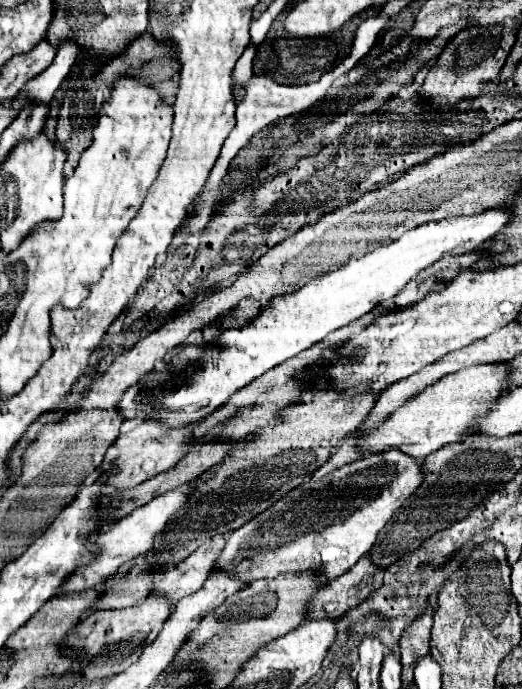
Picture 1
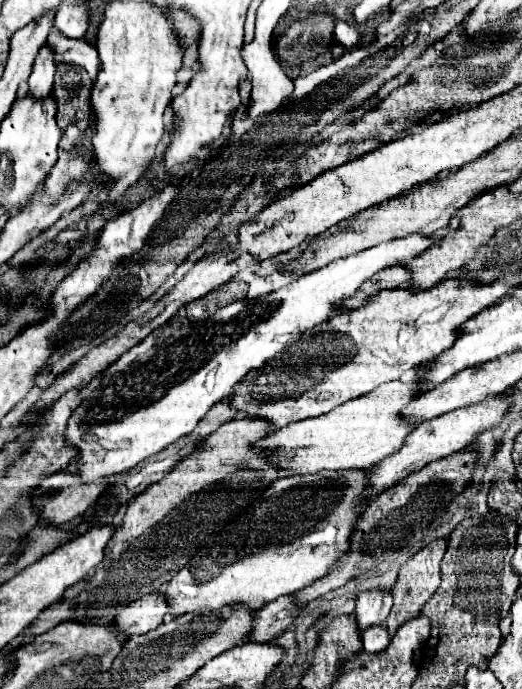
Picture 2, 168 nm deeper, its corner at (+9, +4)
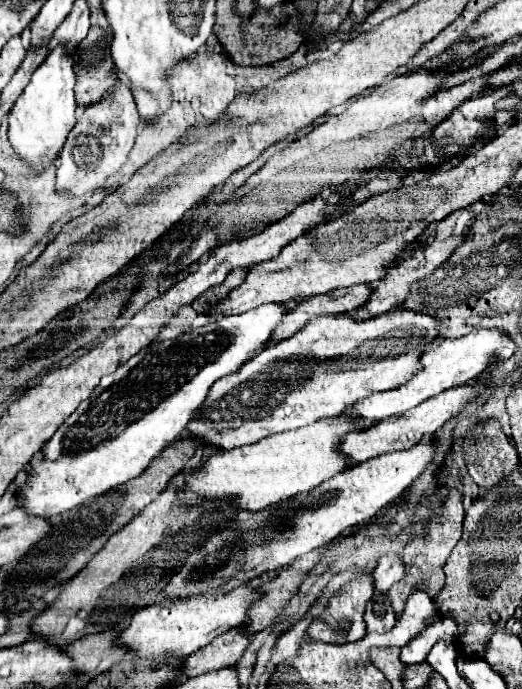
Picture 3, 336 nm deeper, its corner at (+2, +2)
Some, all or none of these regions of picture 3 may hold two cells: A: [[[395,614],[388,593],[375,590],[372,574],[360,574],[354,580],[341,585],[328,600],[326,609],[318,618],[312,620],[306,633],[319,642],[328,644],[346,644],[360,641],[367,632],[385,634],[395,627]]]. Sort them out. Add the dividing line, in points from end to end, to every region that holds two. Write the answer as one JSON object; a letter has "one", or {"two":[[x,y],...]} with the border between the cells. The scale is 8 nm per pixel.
{"A":{"two":[[375,590],[366,603],[363,612],[367,631]]}}

